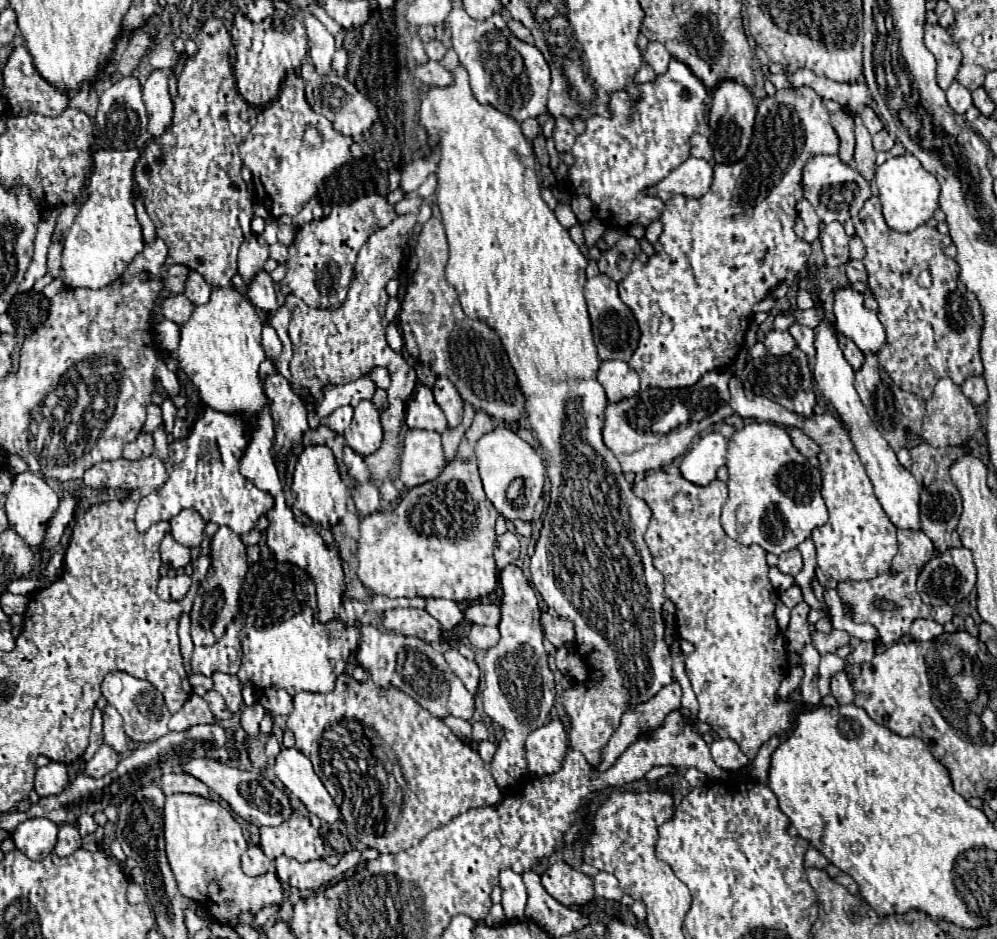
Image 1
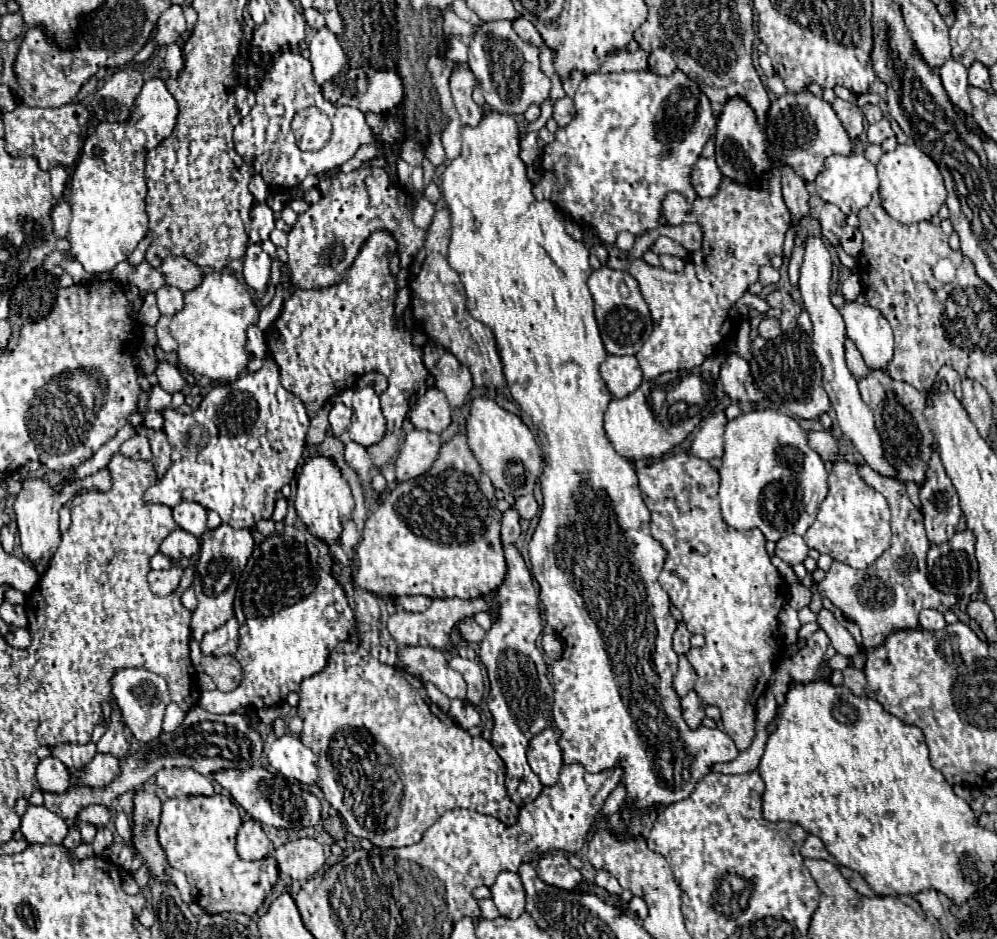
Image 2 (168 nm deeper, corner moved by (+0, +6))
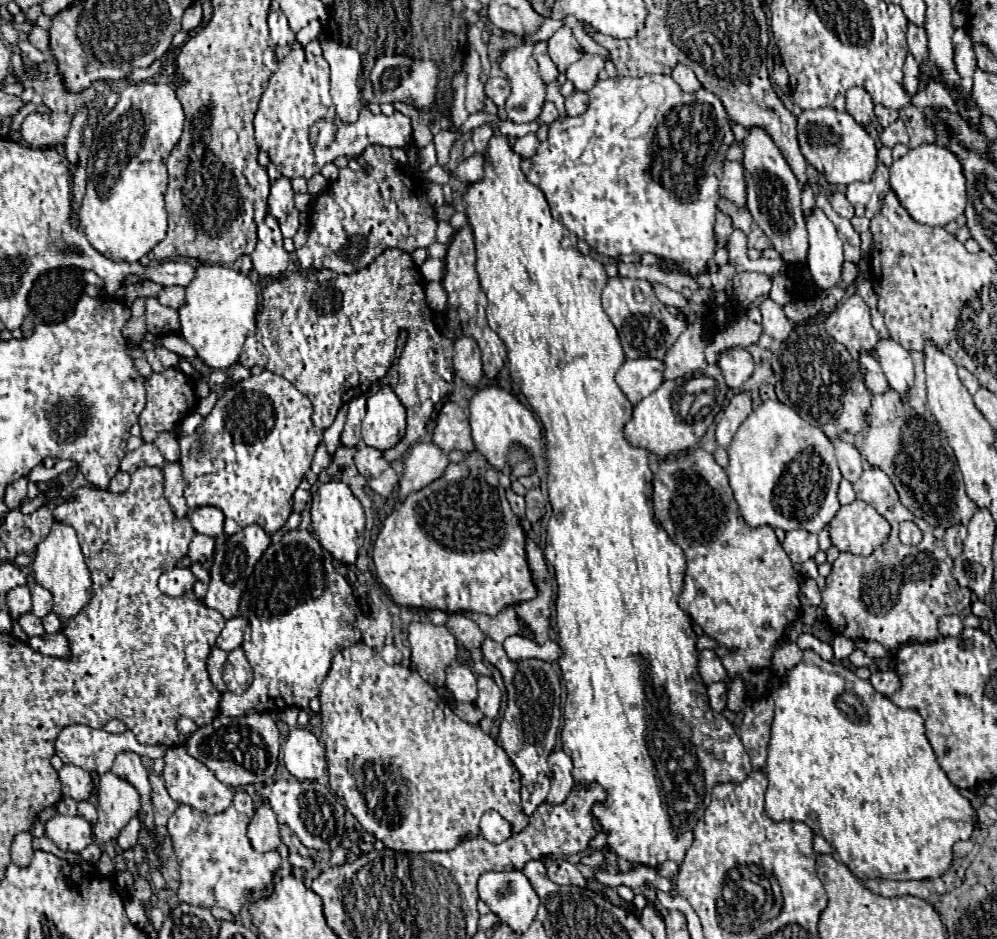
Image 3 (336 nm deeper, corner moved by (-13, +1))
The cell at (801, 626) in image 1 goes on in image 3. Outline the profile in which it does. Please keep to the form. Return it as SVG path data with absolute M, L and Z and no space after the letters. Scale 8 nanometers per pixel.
M804 577L800 583L800 603L818 607L820 601L822 601L822 597L820 597L820 589L818 589L816 581L810 577Z

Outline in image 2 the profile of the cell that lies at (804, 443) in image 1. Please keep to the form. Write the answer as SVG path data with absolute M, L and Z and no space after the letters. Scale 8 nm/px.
M817 430L817 432L807 432L807 440L811 444L811 448L825 460L825 462L833 462L837 458L837 442L831 436L831 432L827 430Z

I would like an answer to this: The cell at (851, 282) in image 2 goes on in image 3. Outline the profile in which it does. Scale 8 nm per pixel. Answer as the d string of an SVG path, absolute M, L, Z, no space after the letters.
M854 293L826 319L826 331L844 347L858 353L872 353L878 343L878 333L870 323L870 309L864 299Z

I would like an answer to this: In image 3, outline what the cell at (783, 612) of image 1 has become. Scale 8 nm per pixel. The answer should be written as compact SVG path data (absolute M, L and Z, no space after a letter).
M806 649L802 661L786 671L784 687L778 687L772 693L776 703L774 707L774 721L770 727L770 743L768 743L768 761L766 761L766 813L774 821L802 821L806 823L816 835L822 835L830 847L834 847L838 859L862 881L866 879L936 879L942 877L952 863L952 845L960 839L968 839L972 835L974 825L978 823L976 811L972 809L970 801L960 795L960 791L950 783L946 773L940 769L936 755L924 735L924 719L914 709L900 709L882 693L872 689L870 681L858 679L852 669L824 661L814 651Z

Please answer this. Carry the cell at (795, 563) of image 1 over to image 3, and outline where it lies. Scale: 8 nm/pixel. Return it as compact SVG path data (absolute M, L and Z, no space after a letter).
M794 529L786 533L786 539L782 543L784 551L792 559L792 563L804 563L818 551L818 537L814 533L808 533L804 529Z

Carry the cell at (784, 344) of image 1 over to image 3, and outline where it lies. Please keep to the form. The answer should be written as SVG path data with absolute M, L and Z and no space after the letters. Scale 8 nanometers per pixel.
M770 297L764 299L760 305L758 305L760 313L762 313L762 329L766 335L770 335L772 339L778 339L778 341L784 341L790 331L792 331L792 323L788 321L788 317L784 315L782 307L776 305Z

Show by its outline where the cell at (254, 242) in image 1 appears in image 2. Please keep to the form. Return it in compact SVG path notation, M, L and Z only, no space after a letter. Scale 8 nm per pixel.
M255 204L251 210L251 230L249 230L249 242L251 244L263 244L269 240L271 230L275 228L275 214L267 204Z

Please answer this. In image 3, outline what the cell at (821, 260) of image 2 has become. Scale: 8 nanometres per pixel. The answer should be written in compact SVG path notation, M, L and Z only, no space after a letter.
M814 207L806 217L810 251L808 251L808 269L820 289L830 289L838 283L844 255L842 239L838 237L836 225L824 215L822 209Z

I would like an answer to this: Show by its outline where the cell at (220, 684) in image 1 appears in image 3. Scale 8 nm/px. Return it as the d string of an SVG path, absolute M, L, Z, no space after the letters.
M242 647L228 653L228 659L224 663L222 679L224 679L226 687L228 687L228 691L232 691L236 695L242 695L250 687L250 683L252 683L252 667L250 667Z

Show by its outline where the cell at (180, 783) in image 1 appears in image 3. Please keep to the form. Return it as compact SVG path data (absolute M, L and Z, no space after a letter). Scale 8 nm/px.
M172 747L166 751L164 755L164 783L166 783L166 789L170 793L170 797L178 803L184 803L184 805L190 805L202 813L208 813L208 815L214 815L214 813L222 813L224 809L230 807L232 803L232 797L234 797L234 791L230 787L226 787L224 783L220 783L214 773L202 763L202 761L196 761L194 757L188 757L188 751L186 747Z

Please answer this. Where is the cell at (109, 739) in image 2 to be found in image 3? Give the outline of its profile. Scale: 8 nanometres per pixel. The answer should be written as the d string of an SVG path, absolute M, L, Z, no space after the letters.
M122 753L116 757L112 765L112 773L124 781L128 781L140 795L142 811L144 811L144 825L150 829L154 825L154 809L152 809L152 787L148 781L148 771L142 765L136 753Z

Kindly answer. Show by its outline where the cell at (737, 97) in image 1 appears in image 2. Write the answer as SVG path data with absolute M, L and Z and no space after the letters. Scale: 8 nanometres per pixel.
M733 96L723 104L715 132L715 160L727 178L741 184L755 184L753 180L757 180L771 166L771 160L765 152L763 128L757 122L753 108L741 96Z

